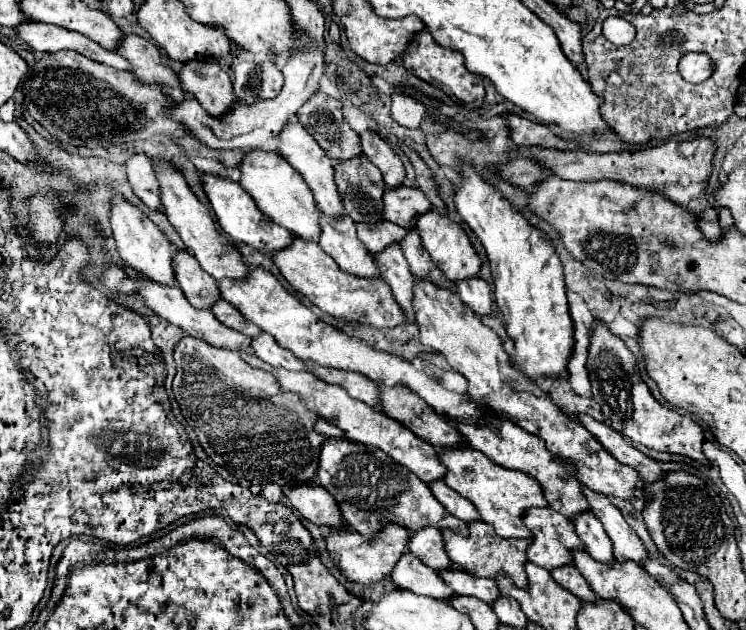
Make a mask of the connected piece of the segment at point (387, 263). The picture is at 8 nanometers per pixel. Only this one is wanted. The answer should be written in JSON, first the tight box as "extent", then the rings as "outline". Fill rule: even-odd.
{"extent":[372,243,414,321],"outline":[[[398,243],[388,245],[384,251],[372,255],[372,257],[374,257],[374,263],[378,265],[380,277],[390,285],[396,301],[406,311],[408,321],[414,321],[414,313],[410,309],[414,277],[412,277],[410,267],[406,265],[406,259],[404,259],[404,255],[400,251],[400,245]]]}

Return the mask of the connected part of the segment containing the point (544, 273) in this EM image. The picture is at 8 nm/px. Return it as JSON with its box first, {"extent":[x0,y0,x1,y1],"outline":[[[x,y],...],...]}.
{"extent":[454,165,574,379],"outline":[[[464,165],[462,171],[462,187],[454,195],[456,209],[464,223],[474,231],[474,235],[480,239],[480,243],[486,249],[492,277],[494,277],[494,299],[496,305],[504,317],[508,337],[514,341],[514,353],[512,353],[512,365],[522,371],[530,379],[540,377],[560,377],[568,369],[568,361],[574,353],[574,323],[570,317],[568,301],[566,301],[566,289],[564,289],[564,277],[562,277],[562,263],[554,251],[554,245],[550,237],[538,229],[534,229],[522,213],[518,213],[502,195],[498,189],[482,181],[482,177],[468,165]]]}

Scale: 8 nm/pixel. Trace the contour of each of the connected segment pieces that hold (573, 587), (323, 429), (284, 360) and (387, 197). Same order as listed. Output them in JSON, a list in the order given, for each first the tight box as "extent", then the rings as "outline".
[{"extent":[550,563,594,601],"outline":[[[570,563],[570,565],[562,565],[550,571],[550,575],[554,577],[554,581],[558,585],[562,585],[564,589],[568,589],[572,595],[576,595],[582,601],[594,601],[594,591],[590,589],[590,585],[586,583],[586,579],[580,575],[580,571]]]},{"extent":[314,419,344,437],"outline":[[[318,419],[318,423],[314,425],[314,429],[318,429],[318,433],[322,433],[326,437],[344,437],[342,431],[336,425],[332,425],[332,423],[324,421],[324,419]]]},{"extent":[250,333,306,371],"outline":[[[266,333],[254,337],[252,343],[250,343],[250,347],[254,349],[254,353],[262,361],[266,361],[266,363],[270,363],[274,367],[284,367],[284,369],[290,369],[290,371],[306,371],[304,363],[298,357],[294,357],[294,353],[290,353],[288,349],[282,349],[274,341],[274,337],[270,337]]]},{"extent":[384,185,432,229],"outline":[[[398,185],[384,191],[384,219],[404,229],[412,229],[416,223],[416,215],[428,209],[432,209],[432,205],[418,187]]]}]

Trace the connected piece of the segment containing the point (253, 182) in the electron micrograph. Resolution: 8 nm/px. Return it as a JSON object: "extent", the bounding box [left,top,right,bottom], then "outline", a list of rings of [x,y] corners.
{"extent":[240,149,320,239],"outline":[[[252,149],[240,163],[240,185],[244,191],[254,199],[262,213],[270,215],[278,225],[290,229],[302,239],[318,239],[320,225],[318,225],[318,209],[314,205],[314,197],[308,185],[302,181],[300,173],[276,151]]]}

